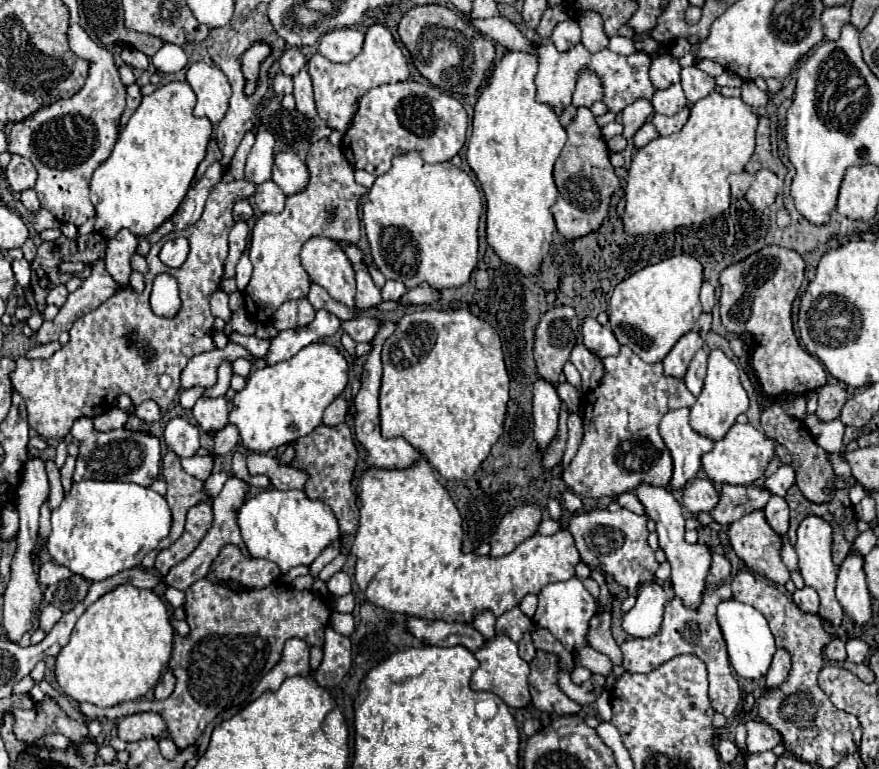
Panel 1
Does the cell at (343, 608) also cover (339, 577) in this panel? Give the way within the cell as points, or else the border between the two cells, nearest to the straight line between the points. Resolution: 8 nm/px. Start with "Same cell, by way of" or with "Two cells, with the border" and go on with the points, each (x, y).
Two cells, with the border (336, 599), (340, 598), (340, 596), (345, 596), (346, 594), (352, 592)

